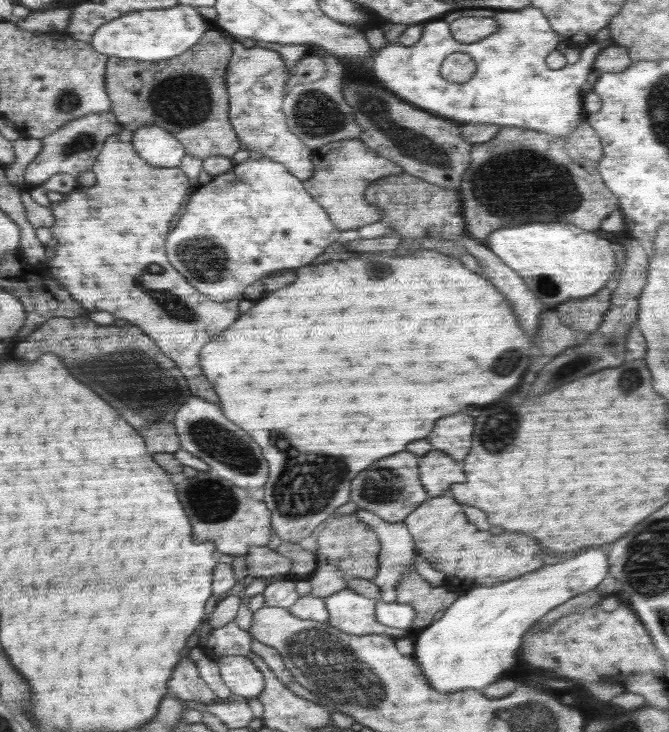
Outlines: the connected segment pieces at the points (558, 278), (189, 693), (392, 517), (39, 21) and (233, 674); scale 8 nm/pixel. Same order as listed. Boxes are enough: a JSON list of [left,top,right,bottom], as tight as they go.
[[486,222,621,311],[167,657,219,705],[349,452,429,522],[14,8,72,33],[216,655,265,700]]

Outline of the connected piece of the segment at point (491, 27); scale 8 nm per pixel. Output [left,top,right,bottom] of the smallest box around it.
[449,17,500,44]

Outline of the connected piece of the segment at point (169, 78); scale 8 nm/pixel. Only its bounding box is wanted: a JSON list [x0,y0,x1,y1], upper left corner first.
[105,27,241,159]

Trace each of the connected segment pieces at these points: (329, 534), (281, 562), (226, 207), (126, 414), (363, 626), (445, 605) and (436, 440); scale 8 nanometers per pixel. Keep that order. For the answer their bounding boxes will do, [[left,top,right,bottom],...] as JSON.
[[316,513,380,580],[244,547,293,578],[164,157,394,302],[14,316,192,454],[324,588,410,640],[396,573,459,629],[428,414,472,461]]

